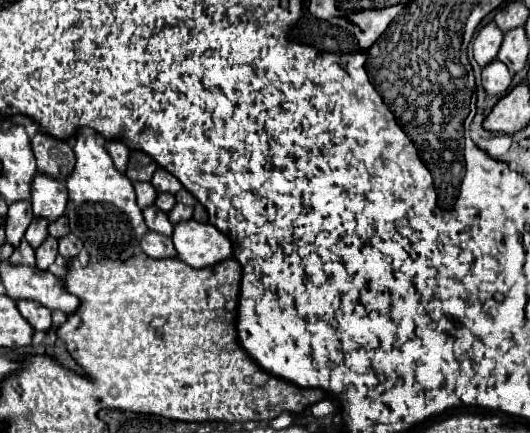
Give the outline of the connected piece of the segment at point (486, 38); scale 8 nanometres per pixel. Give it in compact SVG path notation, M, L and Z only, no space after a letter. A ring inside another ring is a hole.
M489 22L479 30L473 42L473 56L479 62L479 66L485 66L497 58L501 42L503 42L503 32L499 30L499 26L495 26L495 22Z

